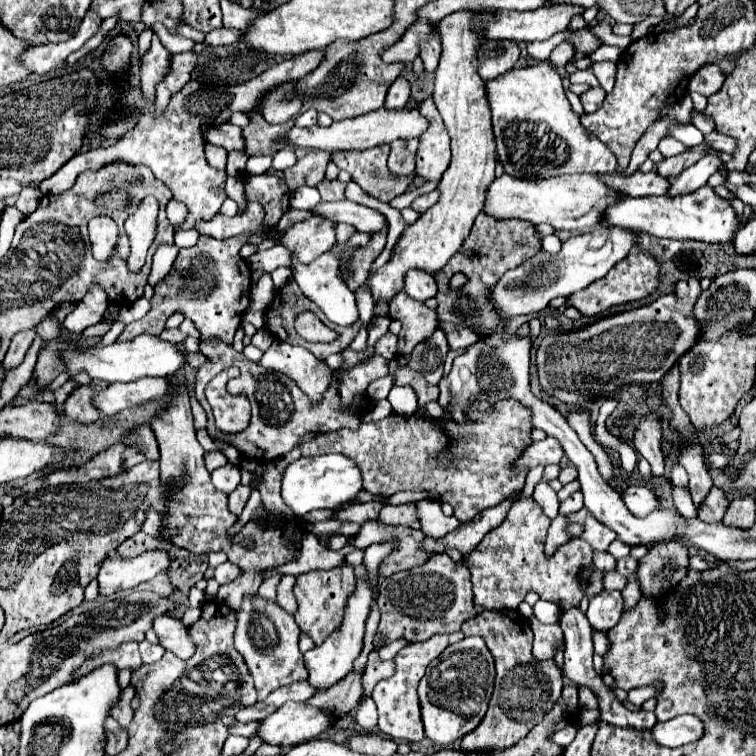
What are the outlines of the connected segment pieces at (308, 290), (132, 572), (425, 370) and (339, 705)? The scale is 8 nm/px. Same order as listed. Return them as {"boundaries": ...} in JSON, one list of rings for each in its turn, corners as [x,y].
{"boundaries":[[[[329,250],[320,255],[315,261],[308,263],[308,265],[302,265],[298,263],[296,259],[292,261],[292,273],[294,273],[294,281],[298,283],[298,287],[302,289],[302,293],[312,299],[322,311],[324,315],[336,323],[336,325],[342,325],[342,327],[352,327],[356,321],[358,321],[358,307],[356,307],[356,301],[354,301],[354,293],[344,285],[344,281],[340,279],[338,275],[338,267],[340,267],[340,261],[338,261],[337,252]]],[[[164,549],[146,551],[134,559],[106,559],[97,581],[100,595],[114,595],[152,579],[170,567],[170,555]]],[[[436,329],[430,339],[422,341],[414,347],[408,367],[422,373],[428,383],[438,385],[442,379],[442,367],[444,367],[444,359],[448,355],[448,351],[450,351],[450,347],[448,347],[444,331]]],[[[352,671],[336,687],[330,687],[326,691],[314,693],[306,703],[312,705],[312,707],[318,707],[322,711],[332,711],[336,715],[336,719],[342,719],[360,701],[360,695],[362,695],[362,683],[360,683],[360,679],[362,679],[362,675],[356,675]]]]}

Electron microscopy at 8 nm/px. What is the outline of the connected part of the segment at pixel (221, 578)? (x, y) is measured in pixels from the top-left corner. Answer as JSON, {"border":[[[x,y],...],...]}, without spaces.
{"border":[[[226,561],[226,563],[222,563],[222,565],[216,567],[216,581],[218,581],[220,585],[232,583],[238,575],[240,575],[238,567],[234,567],[234,563],[230,563],[230,561]]]}

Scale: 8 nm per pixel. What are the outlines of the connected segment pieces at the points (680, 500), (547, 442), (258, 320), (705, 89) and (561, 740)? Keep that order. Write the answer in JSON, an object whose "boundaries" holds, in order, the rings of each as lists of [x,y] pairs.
{"boundaries":[[[[674,487],[672,489],[672,497],[674,497],[674,505],[676,505],[676,509],[678,509],[680,515],[684,515],[684,517],[696,517],[696,507],[694,507],[694,503],[690,499],[690,491],[688,489],[684,491],[680,487]]],[[[544,439],[540,443],[530,445],[522,457],[516,461],[518,467],[536,467],[536,465],[550,465],[550,463],[560,463],[564,457],[564,451],[558,443],[558,439]]],[[[248,309],[246,313],[244,313],[244,317],[242,317],[246,323],[252,323],[256,329],[260,329],[260,327],[264,327],[264,311],[254,311],[254,309]]],[[[704,65],[692,75],[692,79],[698,79],[698,93],[710,97],[720,91],[726,75],[718,65]]],[[[564,725],[562,729],[558,729],[558,731],[554,731],[554,735],[550,737],[556,745],[560,745],[560,747],[566,747],[566,745],[570,745],[572,743],[572,739],[576,737],[576,727],[574,725]]]]}

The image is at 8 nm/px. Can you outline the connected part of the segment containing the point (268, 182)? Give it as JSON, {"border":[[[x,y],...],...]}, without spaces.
{"border":[[[266,171],[258,177],[244,179],[246,199],[258,201],[266,209],[266,225],[276,225],[280,217],[290,209],[290,189],[280,171]]]}

